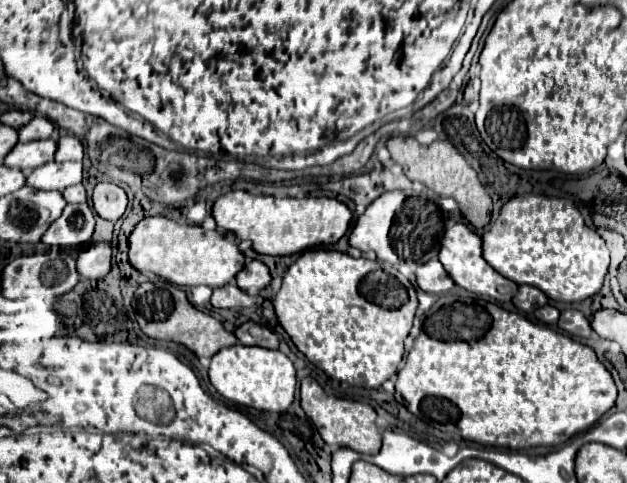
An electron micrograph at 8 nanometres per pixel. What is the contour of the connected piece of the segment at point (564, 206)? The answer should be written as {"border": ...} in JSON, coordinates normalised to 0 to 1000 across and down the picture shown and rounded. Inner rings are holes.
{"border":[[[837,402],[802,422],[789,464],[770,480],[770,534],[799,571],[866,600],[879,621],[923,625],[952,609],[971,555],[965,497],[933,464],[914,414]]]}

